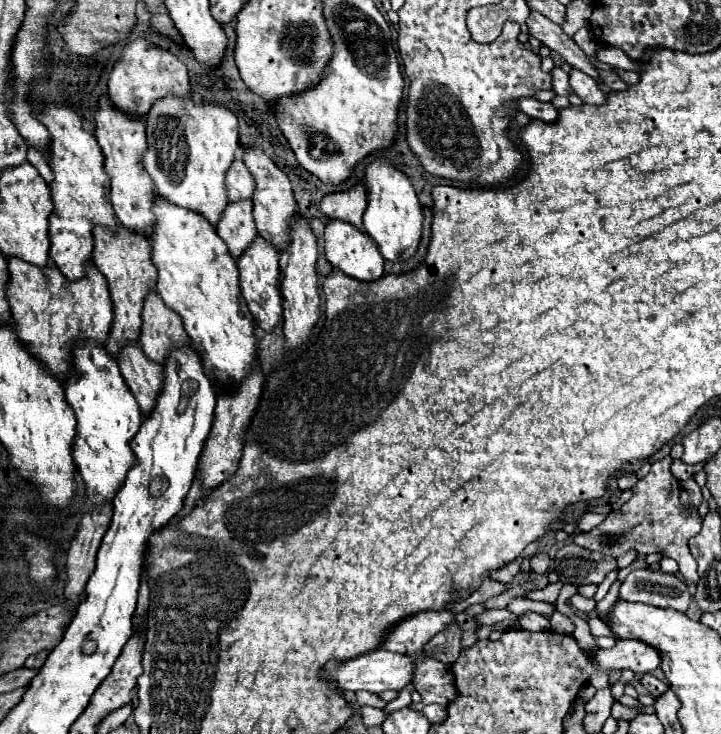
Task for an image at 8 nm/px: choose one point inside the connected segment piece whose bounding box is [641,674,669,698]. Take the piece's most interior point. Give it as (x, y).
(656, 687)

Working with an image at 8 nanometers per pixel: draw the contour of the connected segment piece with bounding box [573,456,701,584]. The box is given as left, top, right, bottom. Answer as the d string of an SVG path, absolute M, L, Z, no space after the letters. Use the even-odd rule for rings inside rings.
M671 456L655 460L651 464L649 474L639 478L637 484L631 488L633 496L621 506L621 510L609 512L607 518L599 526L595 526L593 530L577 532L573 536L573 542L587 548L587 550L603 552L605 556L611 556L611 558L617 558L631 548L635 548L637 552L643 552L643 554L651 554L651 552L661 550L669 558L677 560L687 584L697 584L697 580L699 580L697 562L691 556L687 542L691 536L695 536L699 532L701 518L699 518L699 514L691 514L681 508L681 502L679 502L681 484L669 470L671 462L673 462Z

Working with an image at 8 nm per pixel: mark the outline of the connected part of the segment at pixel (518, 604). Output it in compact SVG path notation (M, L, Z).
M517 596L517 598L513 598L513 600L509 602L507 610L509 610L513 616L519 616L519 614L531 610L531 606L533 606L533 600L529 600L529 598L525 598L525 596Z

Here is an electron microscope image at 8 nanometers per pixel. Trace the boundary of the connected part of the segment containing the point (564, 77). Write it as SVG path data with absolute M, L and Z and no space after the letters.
M553 68L551 70L551 76L553 76L553 92L559 94L559 96L569 96L573 90L569 86L569 74L563 72L561 68Z

